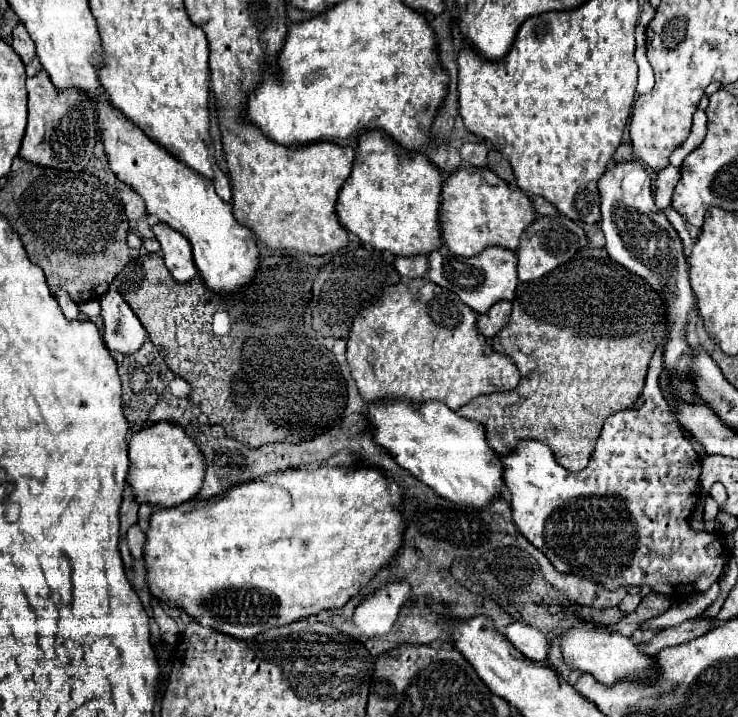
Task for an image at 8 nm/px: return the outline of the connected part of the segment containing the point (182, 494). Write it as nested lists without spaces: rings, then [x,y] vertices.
[[[155,423],[131,437],[131,467],[127,483],[135,493],[135,501],[149,503],[151,507],[177,507],[191,501],[203,485],[203,455],[185,429],[175,423]]]

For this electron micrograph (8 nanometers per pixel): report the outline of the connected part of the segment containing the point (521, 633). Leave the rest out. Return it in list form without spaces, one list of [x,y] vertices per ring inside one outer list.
[[[511,623],[507,629],[507,639],[531,661],[547,661],[549,641],[543,631],[533,629],[527,623]]]

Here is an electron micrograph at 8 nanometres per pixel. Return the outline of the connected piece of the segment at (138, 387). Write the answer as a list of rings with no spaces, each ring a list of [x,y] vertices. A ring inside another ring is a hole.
[[[137,365],[131,375],[131,389],[133,393],[143,393],[147,389],[147,373],[141,365]]]

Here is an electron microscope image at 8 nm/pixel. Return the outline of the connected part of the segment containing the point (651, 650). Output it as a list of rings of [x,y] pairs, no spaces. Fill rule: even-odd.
[[[689,619],[675,627],[667,627],[667,629],[659,631],[651,641],[643,643],[643,649],[647,649],[649,655],[657,655],[665,647],[681,645],[695,637],[705,635],[707,631],[711,631],[711,623],[713,623],[713,619]]]

